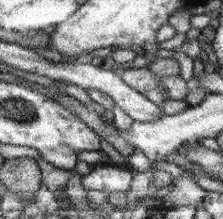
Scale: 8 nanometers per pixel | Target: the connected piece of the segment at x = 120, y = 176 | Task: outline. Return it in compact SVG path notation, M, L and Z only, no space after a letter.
M114 163L96 164L92 170L81 177L81 183L85 190L97 189L106 195L110 193L130 193L133 183L133 173L129 167L123 167Z

